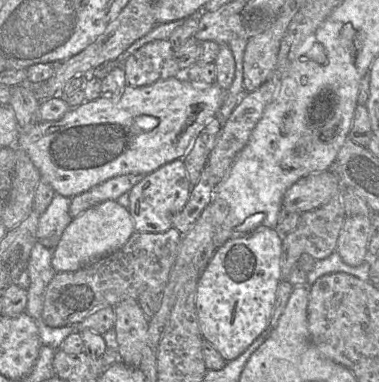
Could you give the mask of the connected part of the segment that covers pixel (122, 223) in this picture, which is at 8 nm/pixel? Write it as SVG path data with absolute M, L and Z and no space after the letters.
M118 201L94 204L67 225L54 251L52 267L56 272L76 271L122 248L135 231L128 209Z

